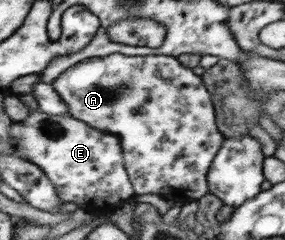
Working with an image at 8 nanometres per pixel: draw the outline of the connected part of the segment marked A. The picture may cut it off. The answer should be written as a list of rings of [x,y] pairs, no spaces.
[[[119,53],[95,57],[65,70],[52,86],[67,104],[67,115],[119,138],[124,167],[137,196],[157,194],[172,202],[191,202],[208,193],[206,176],[224,137],[218,130],[214,104],[202,78],[181,65],[176,57],[159,54],[125,56]]]

